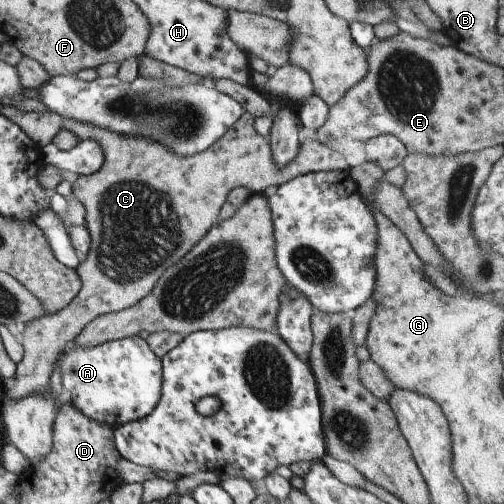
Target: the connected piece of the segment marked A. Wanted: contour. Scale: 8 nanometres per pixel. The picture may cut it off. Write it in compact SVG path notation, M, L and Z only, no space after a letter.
M138 335L128 336L117 340L107 341L93 348L81 348L68 344L63 350L64 354L56 356L55 368L59 370L59 378L63 388L71 394L71 405L75 406L83 416L103 422L111 426L113 431L123 423L139 420L147 416L157 406L161 394L162 366L159 358L149 350L147 343Z

